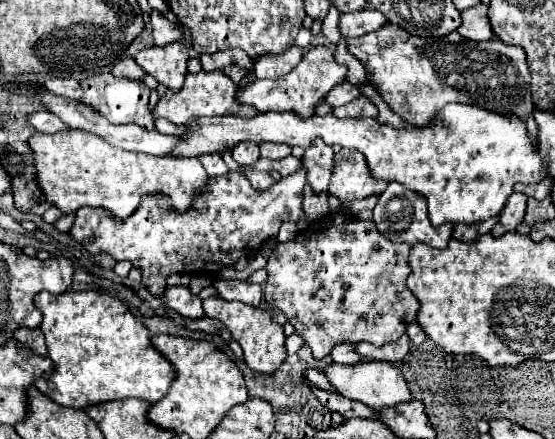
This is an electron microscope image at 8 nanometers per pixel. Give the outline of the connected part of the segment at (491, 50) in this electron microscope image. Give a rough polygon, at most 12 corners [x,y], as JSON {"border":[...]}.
{"border":[[495,35],[349,39],[403,121],[447,103],[527,119],[525,51]]}

